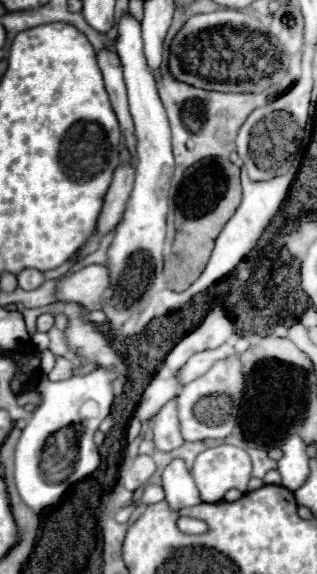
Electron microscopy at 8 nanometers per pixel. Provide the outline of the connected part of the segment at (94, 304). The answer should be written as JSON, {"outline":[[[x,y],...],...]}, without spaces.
{"outline":[[[90,265],[72,273],[70,277],[64,277],[58,283],[58,299],[76,301],[84,305],[88,311],[94,311],[100,309],[104,287],[108,287],[108,267]]]}

